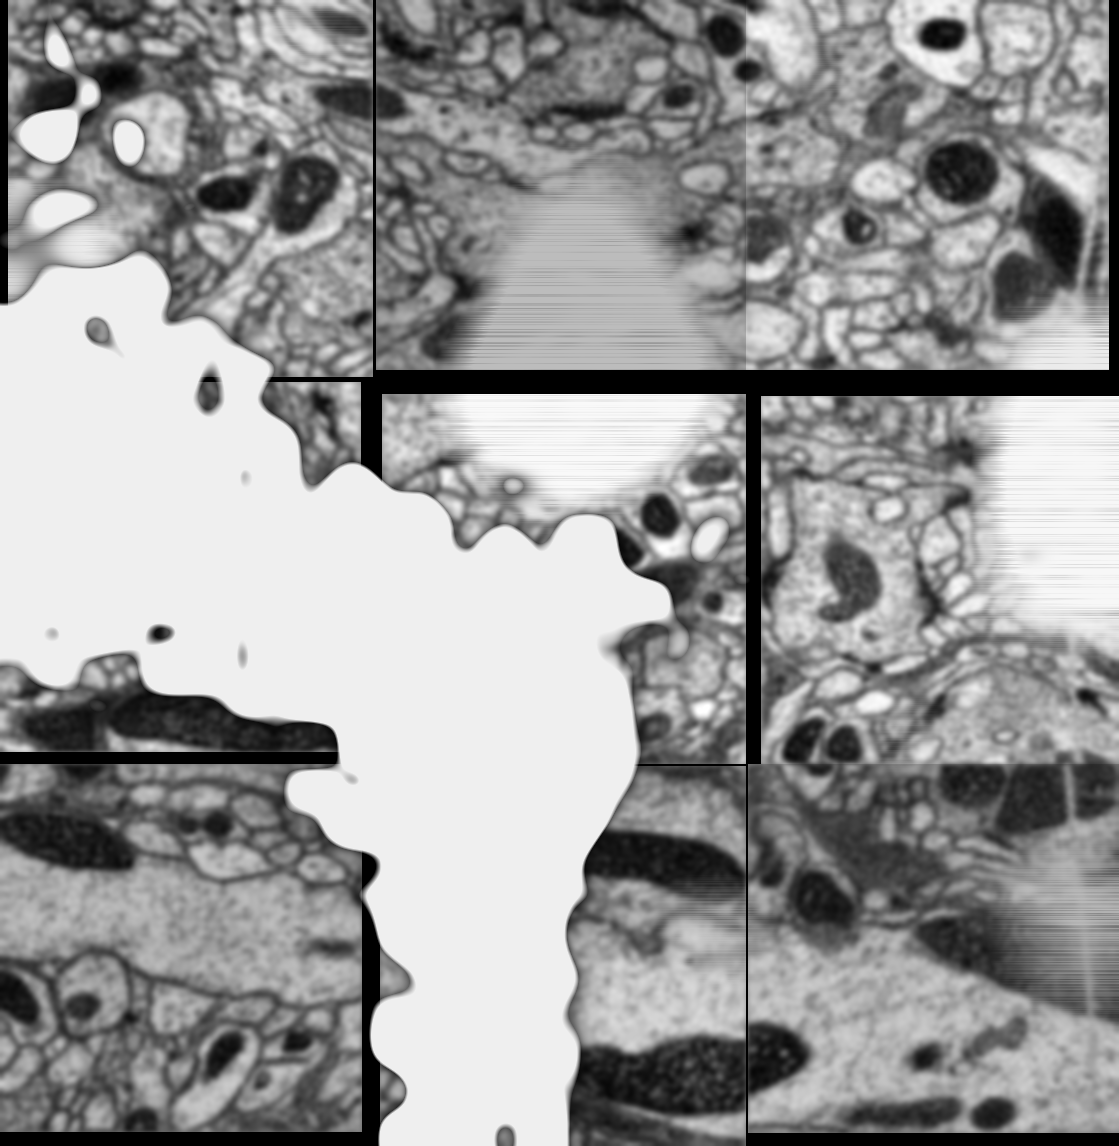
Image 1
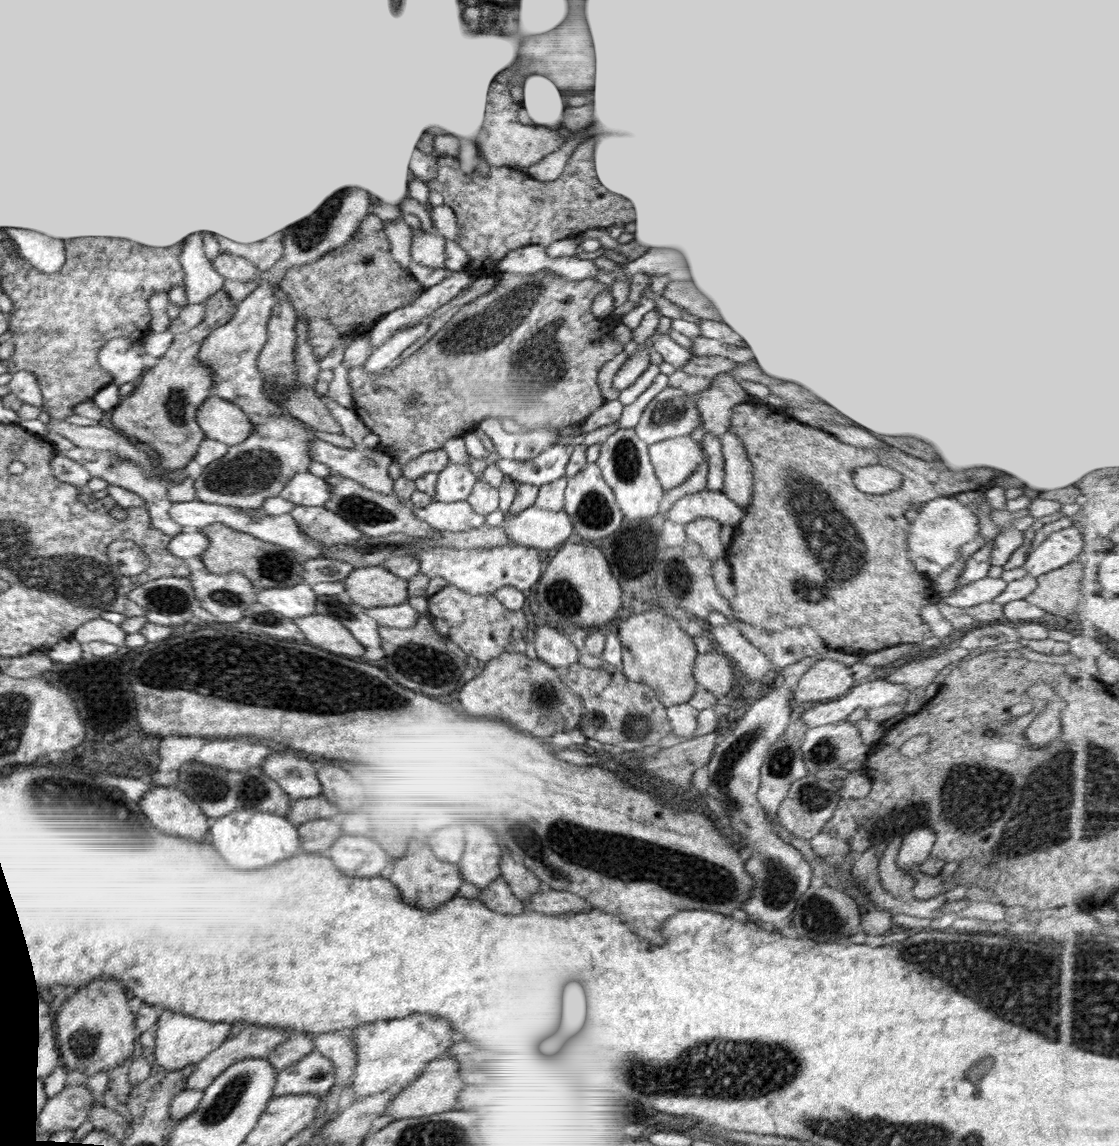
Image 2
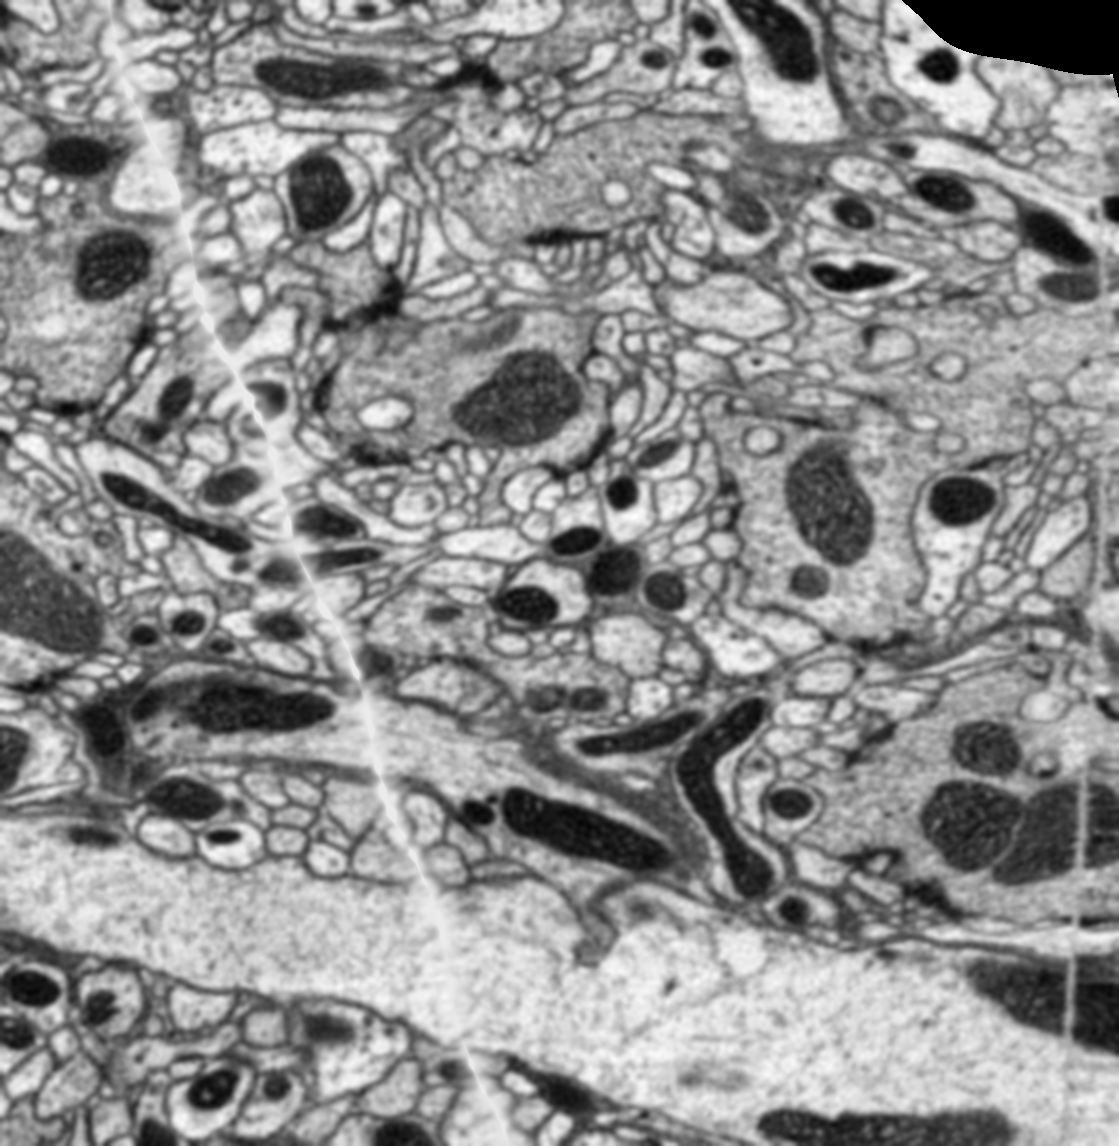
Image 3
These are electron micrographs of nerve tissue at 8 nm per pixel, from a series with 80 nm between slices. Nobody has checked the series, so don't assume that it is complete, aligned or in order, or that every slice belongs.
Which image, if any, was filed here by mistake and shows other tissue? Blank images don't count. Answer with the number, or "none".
none

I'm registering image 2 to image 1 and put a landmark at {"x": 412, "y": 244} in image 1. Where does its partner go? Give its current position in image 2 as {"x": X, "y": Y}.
{"x": 419, "y": 241}

